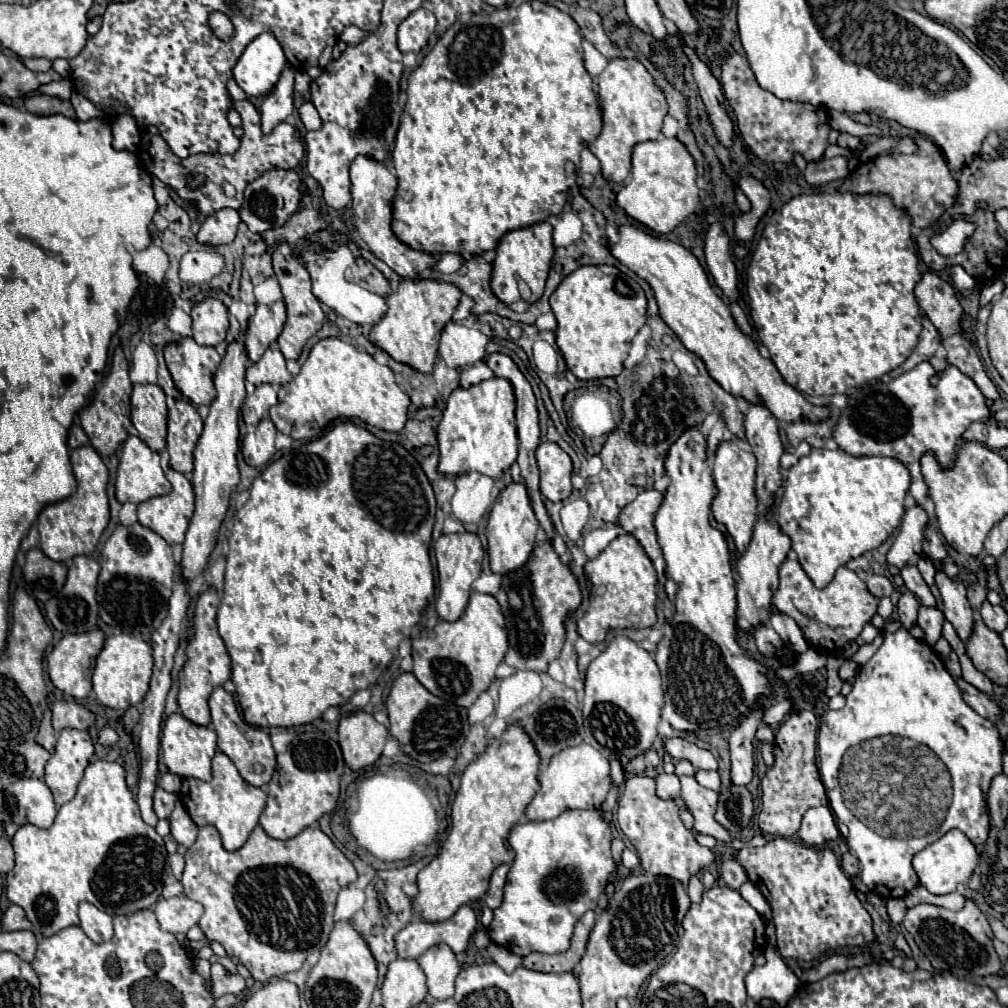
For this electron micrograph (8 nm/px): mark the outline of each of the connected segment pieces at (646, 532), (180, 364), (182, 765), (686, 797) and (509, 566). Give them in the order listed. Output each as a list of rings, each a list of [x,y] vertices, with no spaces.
[[[645,490],[619,514],[619,526],[627,534],[639,540],[639,544],[645,548],[651,560],[661,556],[661,548],[657,544],[657,536],[653,528],[653,518],[659,506],[661,506],[661,494],[657,490]]]
[[[185,338],[185,340],[179,340],[179,342],[171,342],[171,346],[165,348],[165,362],[167,362],[167,368],[171,372],[171,378],[175,382],[175,388],[185,396],[189,398],[193,404],[209,404],[213,398],[215,398],[215,386],[213,386],[213,376],[215,376],[215,370],[219,368],[219,362],[221,358],[219,356],[211,356],[209,350],[213,348],[199,348],[193,338]]]
[[[173,714],[167,718],[163,726],[163,738],[161,738],[161,754],[163,764],[167,770],[179,778],[197,778],[197,780],[211,780],[211,758],[217,752],[215,746],[215,732],[213,728],[197,726],[189,720],[185,720],[181,714]]]
[[[679,776],[681,800],[685,808],[695,816],[695,832],[709,834],[721,844],[731,844],[733,836],[715,822],[715,808],[719,794],[715,790],[703,788],[693,776]]]
[[[523,482],[509,484],[497,496],[497,500],[491,508],[491,514],[489,514],[489,522],[487,522],[487,542],[489,542],[487,554],[489,554],[491,572],[509,574],[509,572],[515,572],[521,566],[525,566],[531,552],[535,550],[537,530],[539,530],[539,522],[533,514],[533,508],[531,508],[531,502],[529,502]]]

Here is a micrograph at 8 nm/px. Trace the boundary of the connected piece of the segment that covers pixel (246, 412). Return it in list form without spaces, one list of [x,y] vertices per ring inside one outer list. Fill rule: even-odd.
[[[271,384],[257,386],[241,406],[241,416],[247,426],[257,426],[259,420],[269,416],[269,408],[277,404],[277,392]]]

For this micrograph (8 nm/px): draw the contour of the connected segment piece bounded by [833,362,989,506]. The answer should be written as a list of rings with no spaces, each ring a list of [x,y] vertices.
[[[921,362],[913,370],[893,378],[889,384],[873,380],[867,384],[867,390],[865,386],[849,390],[849,404],[833,430],[835,444],[851,456],[891,456],[903,462],[911,472],[909,496],[913,496],[917,506],[925,506],[927,502],[927,484],[919,470],[921,454],[931,450],[943,466],[949,466],[953,462],[955,446],[969,424],[989,418],[985,396],[959,368],[949,366],[937,384],[929,382],[933,374],[933,366]]]

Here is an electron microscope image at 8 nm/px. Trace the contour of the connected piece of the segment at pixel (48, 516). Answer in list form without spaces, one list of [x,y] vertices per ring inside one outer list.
[[[81,446],[71,452],[71,466],[77,480],[77,490],[59,504],[43,508],[37,520],[41,534],[41,550],[55,562],[65,562],[75,556],[93,554],[103,530],[109,524],[109,502],[107,502],[107,466],[91,446]]]

